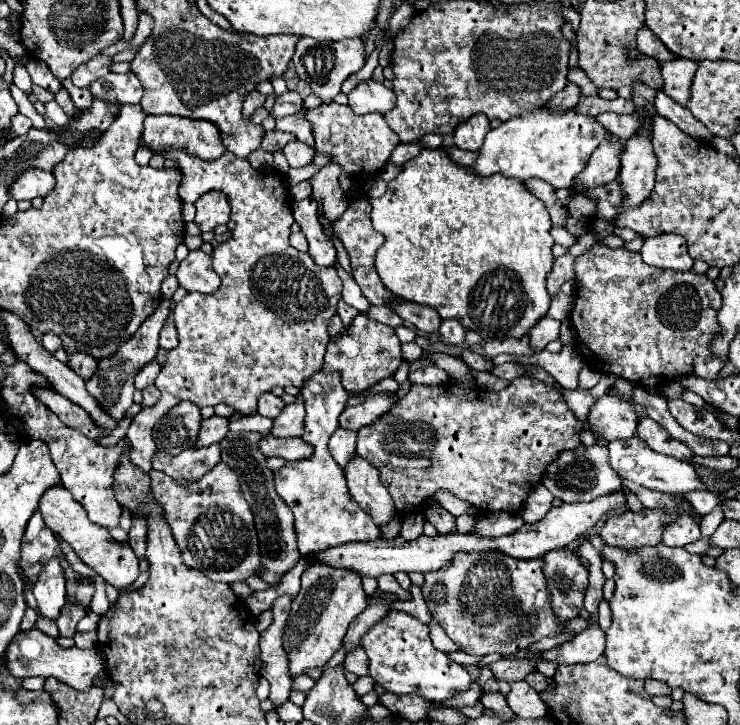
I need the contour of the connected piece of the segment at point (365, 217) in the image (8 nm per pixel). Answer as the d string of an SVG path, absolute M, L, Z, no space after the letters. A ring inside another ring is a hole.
M365 198L351 200L349 208L341 214L341 218L333 222L333 230L335 230L335 234L339 236L339 240L343 242L347 254L349 254L353 278L355 278L355 282L359 284L359 288L363 290L365 298L369 300L369 304L383 306L383 304L385 304L383 298L391 298L391 296L393 296L393 294L389 294L389 292L385 290L385 286L381 284L379 274L377 274L377 270L375 270L375 254L377 254L377 250L381 248L381 244L383 244L385 238L371 226L369 214L371 214L371 204L369 204Z

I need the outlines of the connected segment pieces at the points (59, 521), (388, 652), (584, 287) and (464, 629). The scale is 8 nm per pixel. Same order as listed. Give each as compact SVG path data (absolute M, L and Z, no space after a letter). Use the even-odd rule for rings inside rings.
M63 486L49 488L43 494L43 498L39 500L39 512L43 514L47 528L59 538L63 538L87 566L91 566L97 574L103 576L107 584L115 586L117 590L127 590L133 584L133 580L139 576L139 560L135 558L129 544L115 542L109 536L107 528L99 528L99 524L91 524L81 504L73 500L71 492L67 492Z
M389 612L363 636L363 650L369 656L369 674L379 686L393 694L419 694L429 700L449 700L471 688L471 676L461 664L435 650L429 628L405 612Z
M595 244L589 252L581 254L575 260L575 306L571 312L571 324L577 332L579 352L585 358L585 364L605 372L625 378L635 386L661 386L665 382L677 380L681 376L695 374L705 380L715 380L723 362L719 356L711 356L709 344L719 334L717 312L723 304L723 298L713 280L703 274L673 272L647 266L641 260L639 252L629 252L625 248L607 248Z
M461 552L459 556L455 556L455 560L447 566L447 568L441 568L441 570L437 570L437 572L427 572L425 574L425 584L423 584L423 598L425 598L425 602L427 602L427 606L429 606L429 610L431 610L431 614L433 614L433 618L439 622L439 626L447 632L447 636L455 642L455 644L459 644L461 646L461 650L463 652L467 652L467 654L477 654L477 656L483 656L483 654L493 654L493 652L497 652L497 654L515 654L517 650L521 650L521 648L527 648L529 644L533 644L533 642L537 642L537 640L541 640L541 638L545 638L545 636L553 636L553 634L557 634L563 626L559 626L557 624L557 620L555 620L555 614L553 614L553 610L551 610L551 604L549 604L549 592L547 592L547 584L545 584L545 576L543 576L543 560L515 560L515 558L511 558L511 556L503 556L503 552L483 552L483 556L479 556L479 554L467 554L467 552ZM475 620L497 620L497 622L493 622L493 624L477 624Z

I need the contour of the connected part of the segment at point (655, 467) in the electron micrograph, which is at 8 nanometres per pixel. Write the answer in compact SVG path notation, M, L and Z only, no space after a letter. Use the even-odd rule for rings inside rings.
M637 436L627 438L627 440L609 442L609 462L621 478L627 478L627 480L631 480L639 486L649 488L649 490L659 490L659 492L669 492L669 494L689 492L689 490L703 490L703 484L697 478L697 472L691 464L675 460L671 456L663 456L659 452L653 452Z

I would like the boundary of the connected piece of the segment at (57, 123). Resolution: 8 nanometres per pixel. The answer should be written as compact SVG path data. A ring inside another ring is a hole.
M47 102L45 104L45 118L55 126L55 128L65 128L69 124L69 116L61 110L61 106L57 102Z

